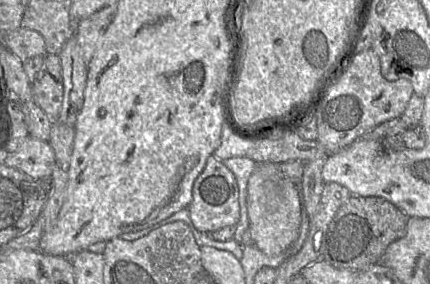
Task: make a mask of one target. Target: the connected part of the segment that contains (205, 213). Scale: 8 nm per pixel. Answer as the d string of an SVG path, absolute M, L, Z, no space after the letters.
M213 154L208 157L203 171L193 184L192 201L187 209L194 227L201 233L211 234L222 228L236 225L240 219L236 178Z

